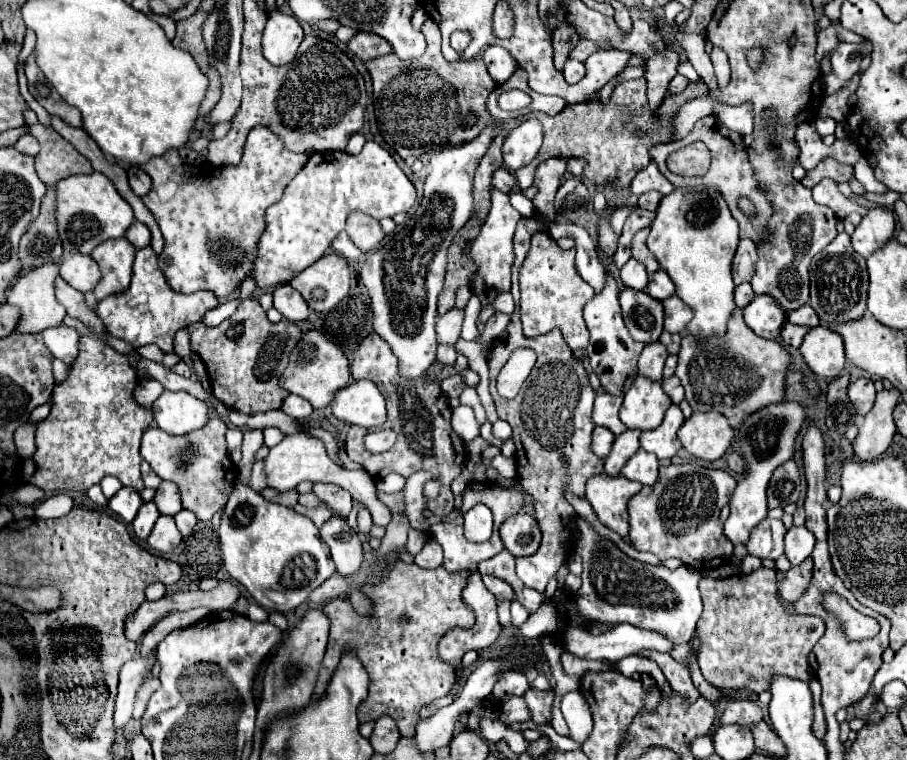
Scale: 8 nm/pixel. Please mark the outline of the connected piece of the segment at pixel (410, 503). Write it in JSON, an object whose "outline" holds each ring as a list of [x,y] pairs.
{"outline":[[[413,473],[405,483],[405,489],[403,489],[405,517],[411,521],[411,527],[423,527],[423,515],[419,511],[423,511],[423,503],[425,503],[423,483],[429,479],[431,479],[429,473]]]}

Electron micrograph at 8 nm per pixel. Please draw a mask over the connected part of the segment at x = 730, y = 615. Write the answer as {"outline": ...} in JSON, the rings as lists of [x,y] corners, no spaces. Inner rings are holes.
{"outline":[[[759,567],[757,571],[743,575],[737,573],[727,579],[711,579],[701,577],[699,589],[703,599],[703,615],[697,623],[697,635],[701,637],[699,645],[699,667],[703,677],[715,685],[715,687],[733,687],[733,689],[749,689],[751,693],[763,693],[769,691],[769,681],[773,673],[795,677],[801,681],[809,681],[813,677],[807,655],[811,653],[813,645],[823,637],[825,623],[819,617],[811,615],[789,615],[785,613],[781,601],[777,605],[777,589],[775,589],[777,577],[775,569]]]}

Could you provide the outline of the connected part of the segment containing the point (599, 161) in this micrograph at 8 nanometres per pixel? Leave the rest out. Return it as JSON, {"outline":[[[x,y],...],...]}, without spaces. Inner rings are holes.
{"outline":[[[635,79],[635,81],[619,81],[609,97],[607,103],[599,99],[591,99],[585,103],[566,105],[566,107],[555,117],[539,117],[541,123],[549,123],[551,131],[545,131],[543,137],[543,149],[535,157],[533,169],[523,169],[523,175],[515,175],[519,181],[519,189],[527,189],[533,183],[535,169],[541,161],[549,157],[575,157],[575,159],[585,159],[587,165],[583,169],[583,179],[603,187],[611,183],[615,191],[629,189],[633,177],[645,169],[651,163],[649,149],[659,143],[669,143],[673,139],[671,125],[665,123],[665,119],[671,117],[671,113],[677,113],[683,103],[687,101],[677,101],[673,105],[667,105],[661,111],[661,125],[657,127],[651,121],[651,111],[647,107],[647,97],[645,97],[645,79]],[[643,133],[643,135],[637,135]],[[549,145],[549,147],[547,147]]]}

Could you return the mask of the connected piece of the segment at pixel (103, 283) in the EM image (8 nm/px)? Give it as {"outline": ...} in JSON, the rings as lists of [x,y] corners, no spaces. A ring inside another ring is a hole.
{"outline":[[[125,237],[117,241],[103,241],[93,249],[91,257],[101,269],[101,281],[93,289],[95,299],[101,301],[107,295],[121,293],[131,283],[131,267],[135,261],[135,247]]]}

